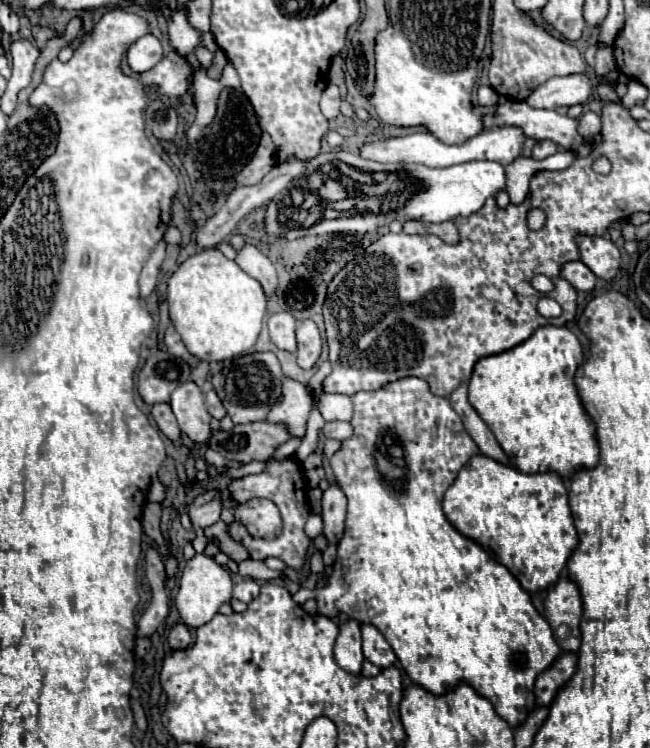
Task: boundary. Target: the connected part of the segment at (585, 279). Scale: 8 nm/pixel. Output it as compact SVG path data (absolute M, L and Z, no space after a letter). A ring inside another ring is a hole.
M579 260L561 266L561 278L565 278L575 290L593 290L597 282L597 276Z

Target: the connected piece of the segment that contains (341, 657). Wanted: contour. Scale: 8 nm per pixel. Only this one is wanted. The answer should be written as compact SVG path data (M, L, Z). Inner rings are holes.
M355 620L341 624L341 632L335 642L335 660L349 674L361 676L363 652L361 652L361 630Z

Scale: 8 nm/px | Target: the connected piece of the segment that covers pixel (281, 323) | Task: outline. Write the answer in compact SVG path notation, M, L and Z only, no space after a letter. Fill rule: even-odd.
M279 312L279 314L271 314L269 316L269 320L267 320L269 336L271 336L271 342L279 350L287 350L287 352L295 352L297 350L295 324L297 324L297 320L289 312Z

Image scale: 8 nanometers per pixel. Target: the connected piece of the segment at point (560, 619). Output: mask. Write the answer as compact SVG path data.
M561 578L555 588L549 590L547 600L545 600L545 616L557 632L561 626L567 626L567 636L557 638L561 652L577 652L581 646L581 632L579 632L579 622L581 622L581 596L577 586L569 578Z

